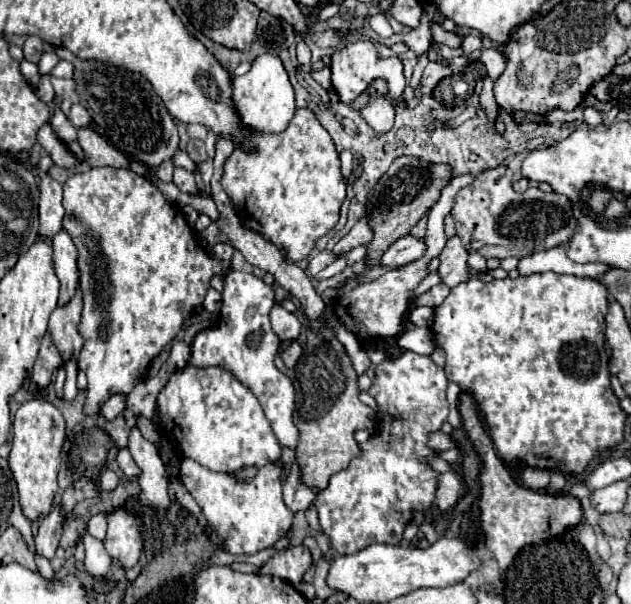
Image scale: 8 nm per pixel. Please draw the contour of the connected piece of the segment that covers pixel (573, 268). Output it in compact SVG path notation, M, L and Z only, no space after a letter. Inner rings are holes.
M559 245L555 249L543 249L539 253L533 253L531 257L523 257L517 265L517 271L521 277L533 275L533 273L567 273L567 275L575 275L575 277L591 277L591 279L599 279L601 275L605 275L611 267L603 265L603 263L575 263L567 257L567 245Z

